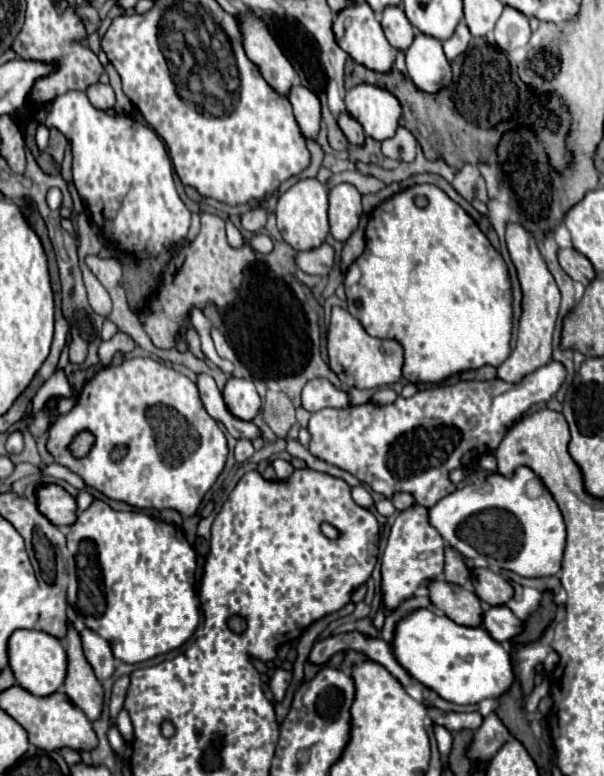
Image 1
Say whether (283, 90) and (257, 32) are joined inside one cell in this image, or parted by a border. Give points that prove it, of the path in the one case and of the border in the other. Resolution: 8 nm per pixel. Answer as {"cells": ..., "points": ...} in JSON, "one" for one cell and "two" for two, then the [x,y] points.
{"cells":"one","points":[[269,64]]}

